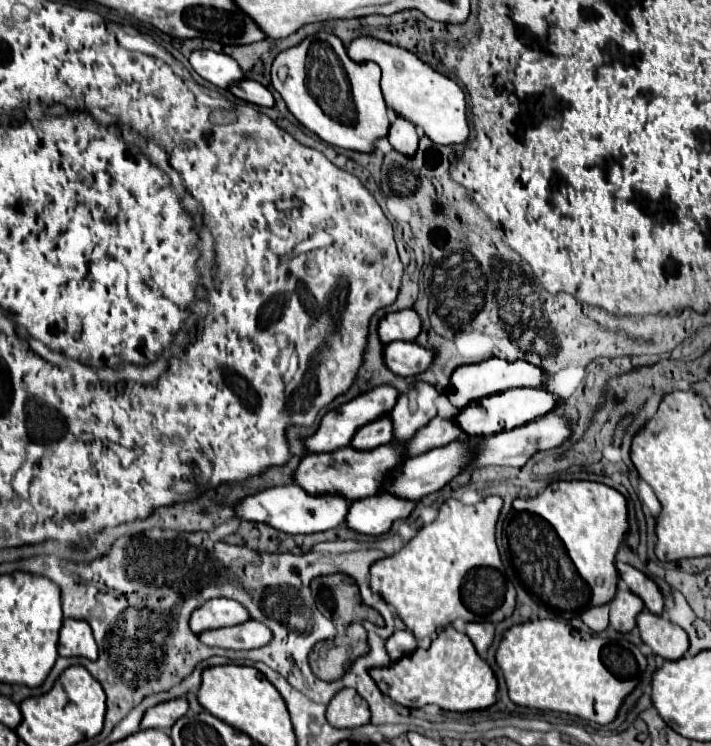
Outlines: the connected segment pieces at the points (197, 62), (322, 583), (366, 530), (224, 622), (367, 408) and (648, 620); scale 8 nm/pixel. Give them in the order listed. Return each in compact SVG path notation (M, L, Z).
M193 51L191 55L191 65L193 69L209 83L229 89L233 83L239 83L245 79L245 73L241 71L239 63L231 59L225 53L215 53L215 51Z
M325 575L325 577L317 577L311 583L313 589L313 597L317 601L317 609L331 621L335 623L335 627L341 631L345 631L345 627L349 627L351 623L363 623L363 621L373 621L375 625L385 625L383 617L367 607L361 601L359 587L355 585L355 581L347 575Z
M389 491L357 499L349 509L347 527L361 535L379 537L387 533L397 519L407 519L415 509L415 505L417 501L391 495Z
M211 599L203 607L195 609L191 615L191 631L195 635L209 631L209 629L221 629L221 627L233 627L249 621L249 611L233 601L233 599Z
M391 385L375 387L373 391L367 391L365 395L359 395L357 399L353 399L353 401L349 401L349 403L345 403L345 405L333 409L333 411L329 411L323 417L319 431L313 437L307 439L307 443L305 443L307 451L311 451L311 453L329 453L329 451L337 451L341 447L347 447L349 441L351 441L351 437L355 435L355 431L359 427L363 427L363 425L367 425L367 423L371 423L375 419L381 419L381 417L389 415L391 409L397 403L397 397L399 397L399 391L395 387L391 387Z
M645 609L637 617L637 627L643 643L649 645L651 651L663 659L677 661L689 649L687 633L679 625L671 623L667 617L653 615Z

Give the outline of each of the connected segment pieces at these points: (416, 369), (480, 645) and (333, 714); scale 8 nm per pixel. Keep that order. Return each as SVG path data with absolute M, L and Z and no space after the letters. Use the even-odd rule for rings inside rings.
M389 343L385 349L385 363L387 367L401 377L411 377L427 371L435 361L437 351L429 347L421 347L417 343Z
M467 623L467 635L473 641L477 653L485 659L495 637L495 625L491 623Z
M353 689L339 691L327 707L327 721L337 729L353 729L367 725L369 717L371 711L365 699L361 699Z

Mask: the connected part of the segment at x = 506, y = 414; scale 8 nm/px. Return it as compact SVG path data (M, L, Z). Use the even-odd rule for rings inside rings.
M519 387L513 391L503 391L501 395L491 395L489 399L479 399L477 403L471 403L469 407L465 407L465 411L457 415L457 423L461 423L461 429L467 435L487 437L487 435L495 435L495 433L531 423L537 417L551 413L557 407L557 403L559 403L559 397L549 391L533 389L533 387Z

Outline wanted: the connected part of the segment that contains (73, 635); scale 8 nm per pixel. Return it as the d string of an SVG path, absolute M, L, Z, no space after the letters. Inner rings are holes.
M65 619L59 635L59 655L61 657L87 657L97 659L97 643L89 631L89 623L77 619Z

